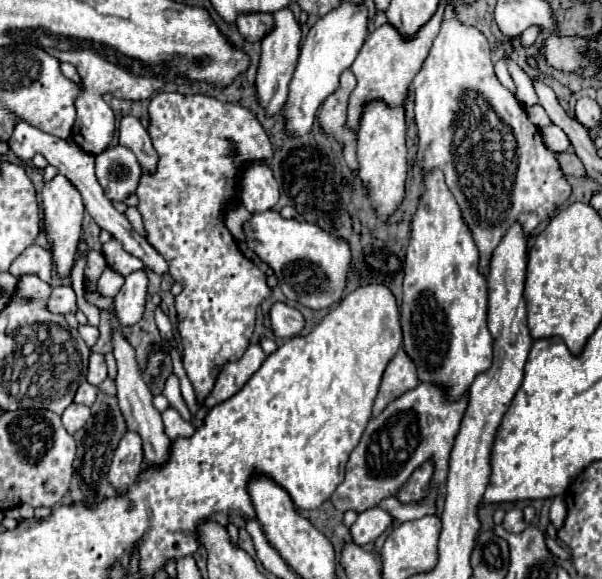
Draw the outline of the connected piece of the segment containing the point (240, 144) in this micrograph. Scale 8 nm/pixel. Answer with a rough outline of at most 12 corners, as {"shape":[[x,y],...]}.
{"shape":[[158,93],[138,185],[198,405],[254,333],[266,275],[224,225],[272,159],[256,117]]}

